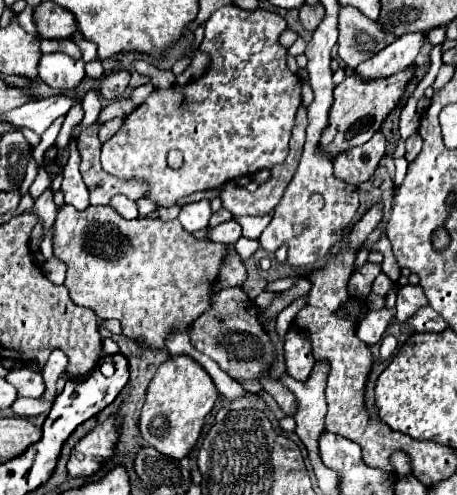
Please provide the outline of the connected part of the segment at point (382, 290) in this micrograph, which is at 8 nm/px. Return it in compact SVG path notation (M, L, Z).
M381 272L372 284L372 292L379 296L387 296L393 290L393 280Z

